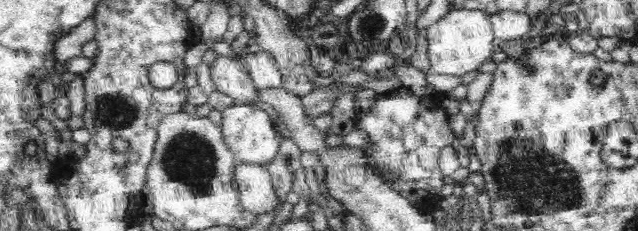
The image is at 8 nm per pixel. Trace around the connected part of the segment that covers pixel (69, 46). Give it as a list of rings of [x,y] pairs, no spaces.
[[[87,18],[79,26],[70,29],[54,45],[58,61],[64,64],[70,57],[82,56],[82,45],[94,39],[95,34],[96,26],[92,18]]]

